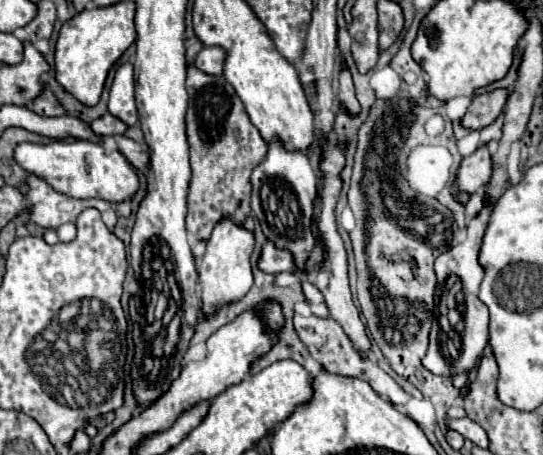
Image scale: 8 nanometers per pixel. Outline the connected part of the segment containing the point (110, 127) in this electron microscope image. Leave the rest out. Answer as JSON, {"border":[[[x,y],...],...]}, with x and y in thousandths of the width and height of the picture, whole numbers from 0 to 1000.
{"border":[[[195,248],[192,257],[184,257],[184,262],[169,266],[166,275],[173,279],[173,288],[180,288],[180,297],[210,297],[210,292],[232,292],[232,288],[239,284],[239,279],[236,279],[228,266],[221,266],[217,257],[210,257],[210,253],[203,253],[203,248]]]}

